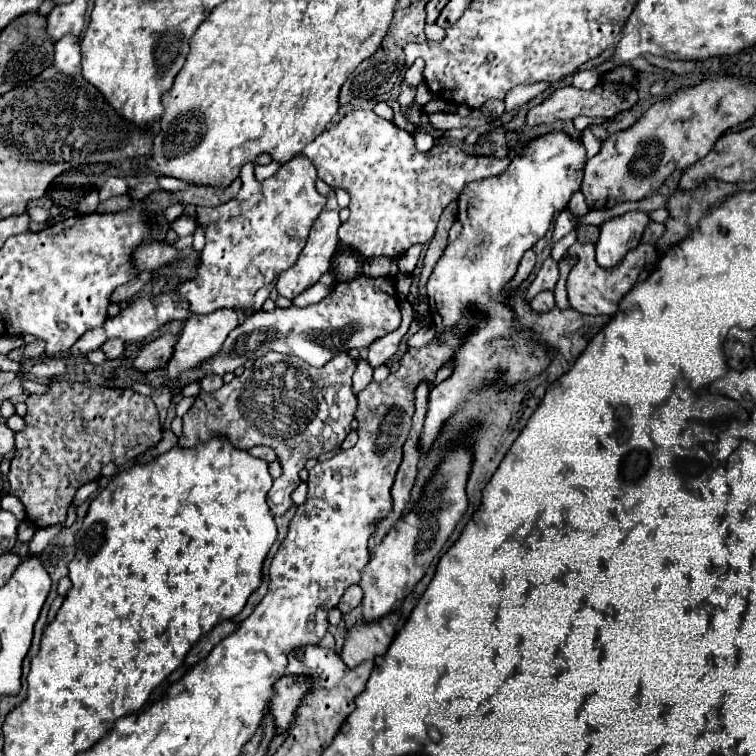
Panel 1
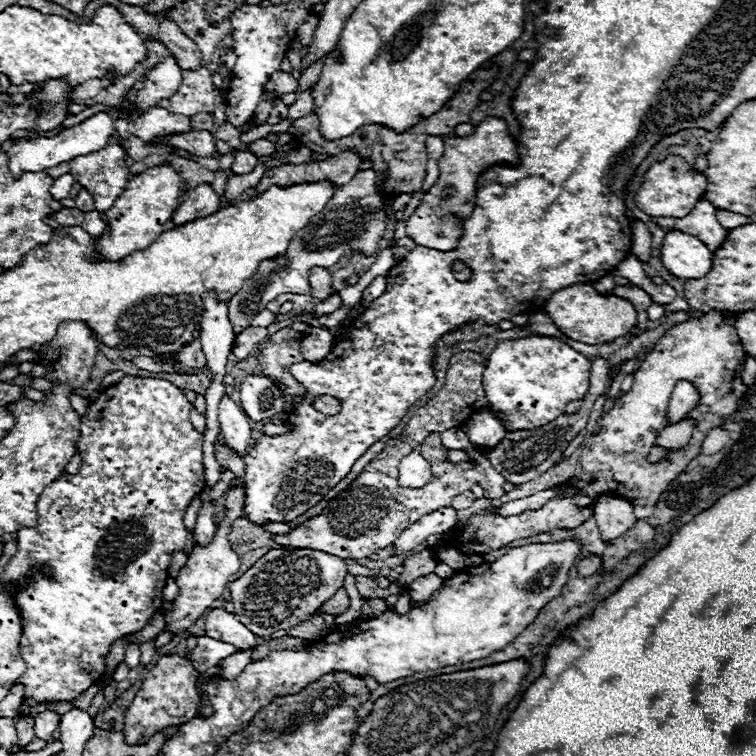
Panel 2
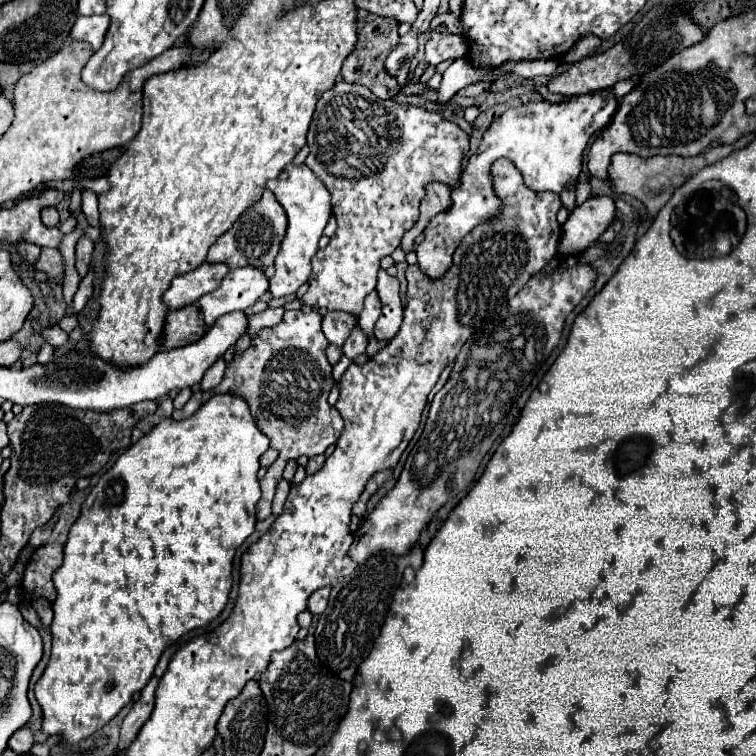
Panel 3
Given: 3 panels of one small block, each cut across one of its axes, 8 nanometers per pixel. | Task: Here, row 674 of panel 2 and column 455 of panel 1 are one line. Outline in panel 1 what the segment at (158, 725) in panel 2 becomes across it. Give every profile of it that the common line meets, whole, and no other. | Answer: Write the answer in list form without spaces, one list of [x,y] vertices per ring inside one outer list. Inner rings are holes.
[[[354,110],[344,114],[312,144],[308,144],[304,148],[304,154],[316,166],[320,180],[324,180],[332,190],[342,188],[350,194],[350,216],[348,222],[340,226],[340,246],[352,248],[362,258],[400,258],[410,246],[426,244],[434,236],[442,210],[448,206],[448,202],[452,202],[452,198],[456,198],[462,192],[466,184],[498,176],[510,164],[510,158],[470,156],[462,148],[450,144],[440,144],[432,146],[428,152],[418,152],[414,146],[414,136],[410,132],[368,110]]]

